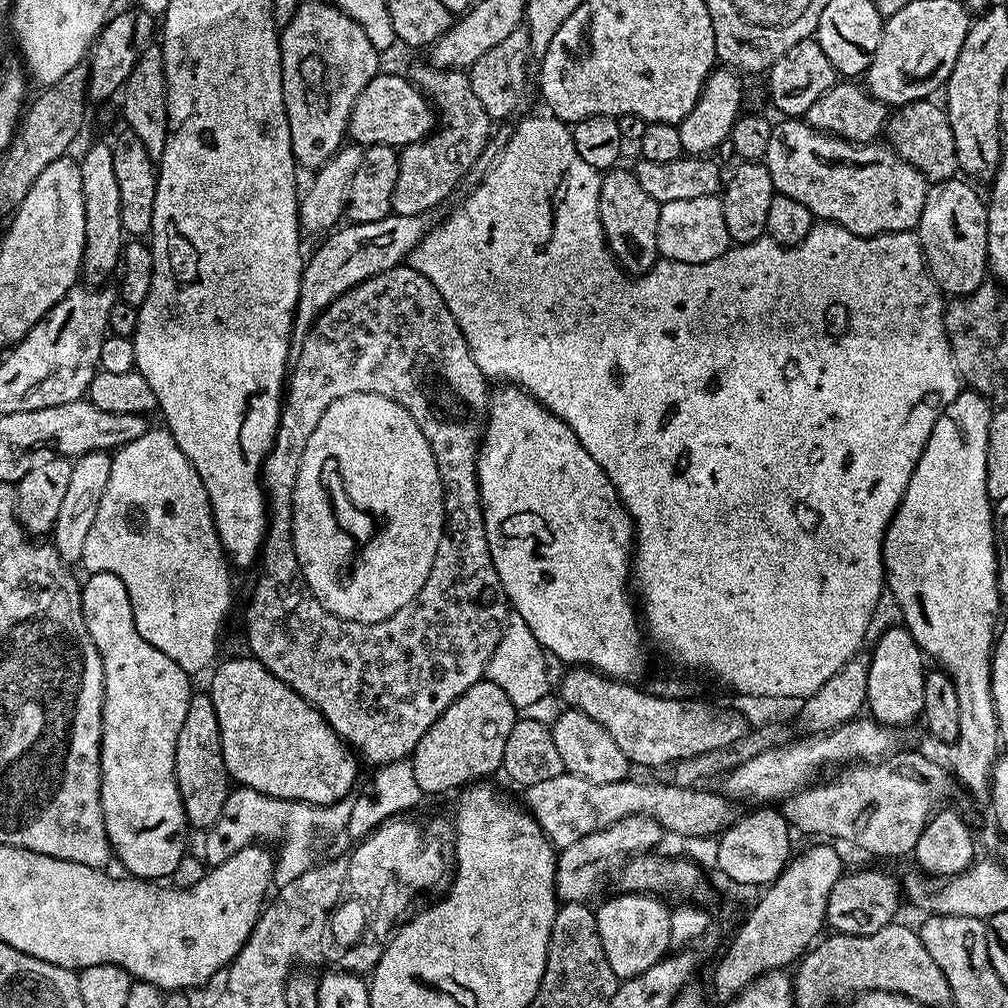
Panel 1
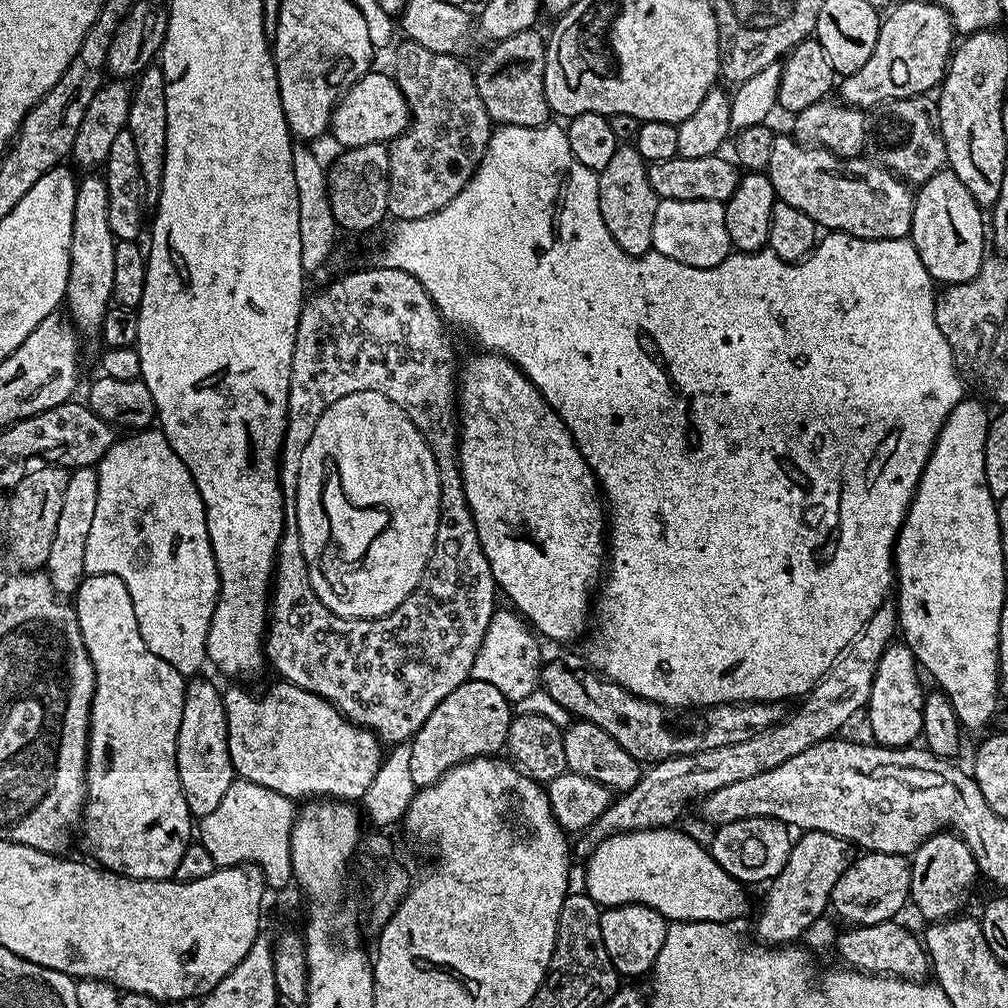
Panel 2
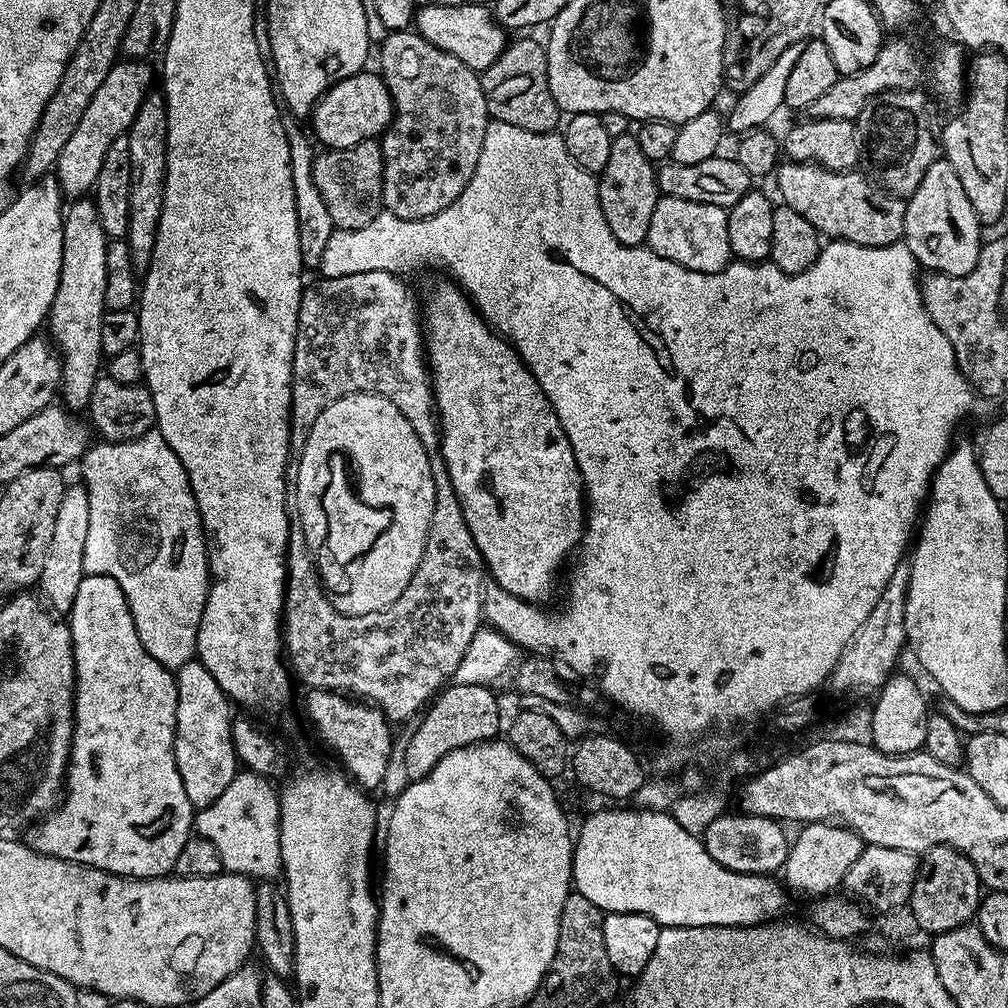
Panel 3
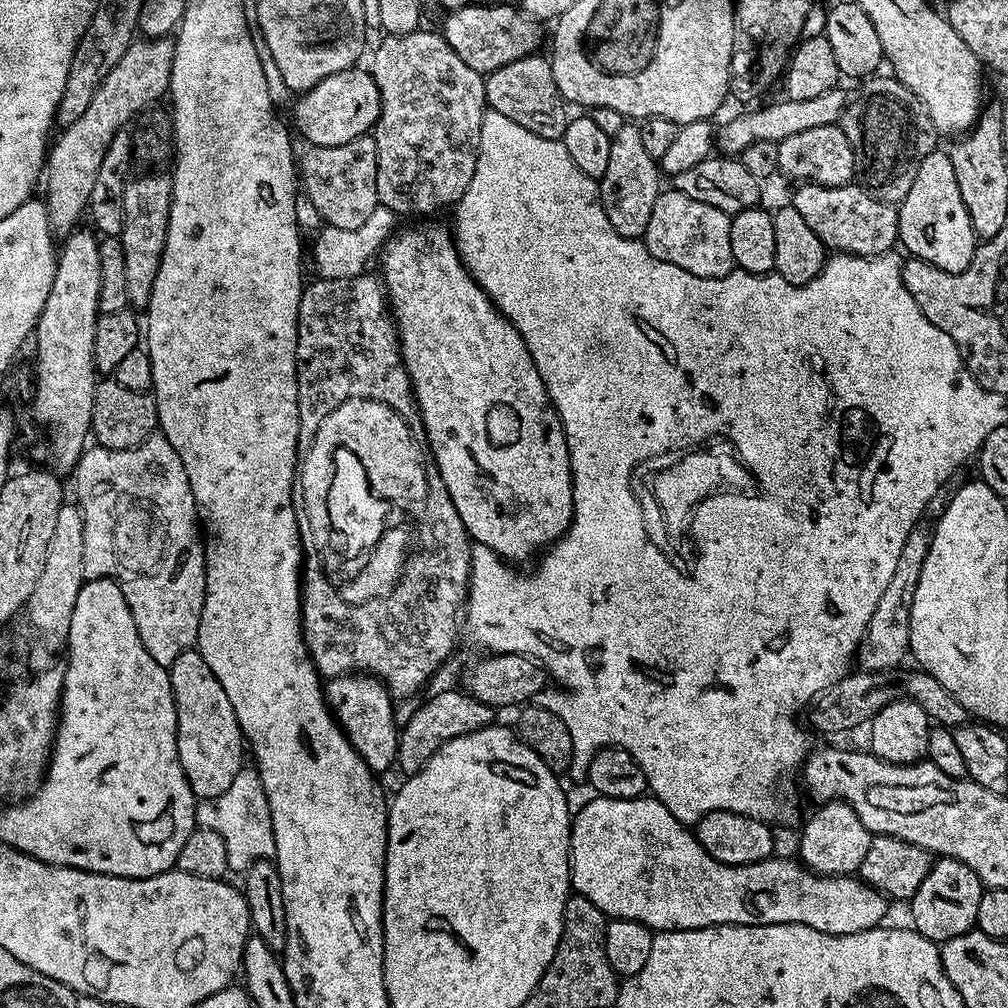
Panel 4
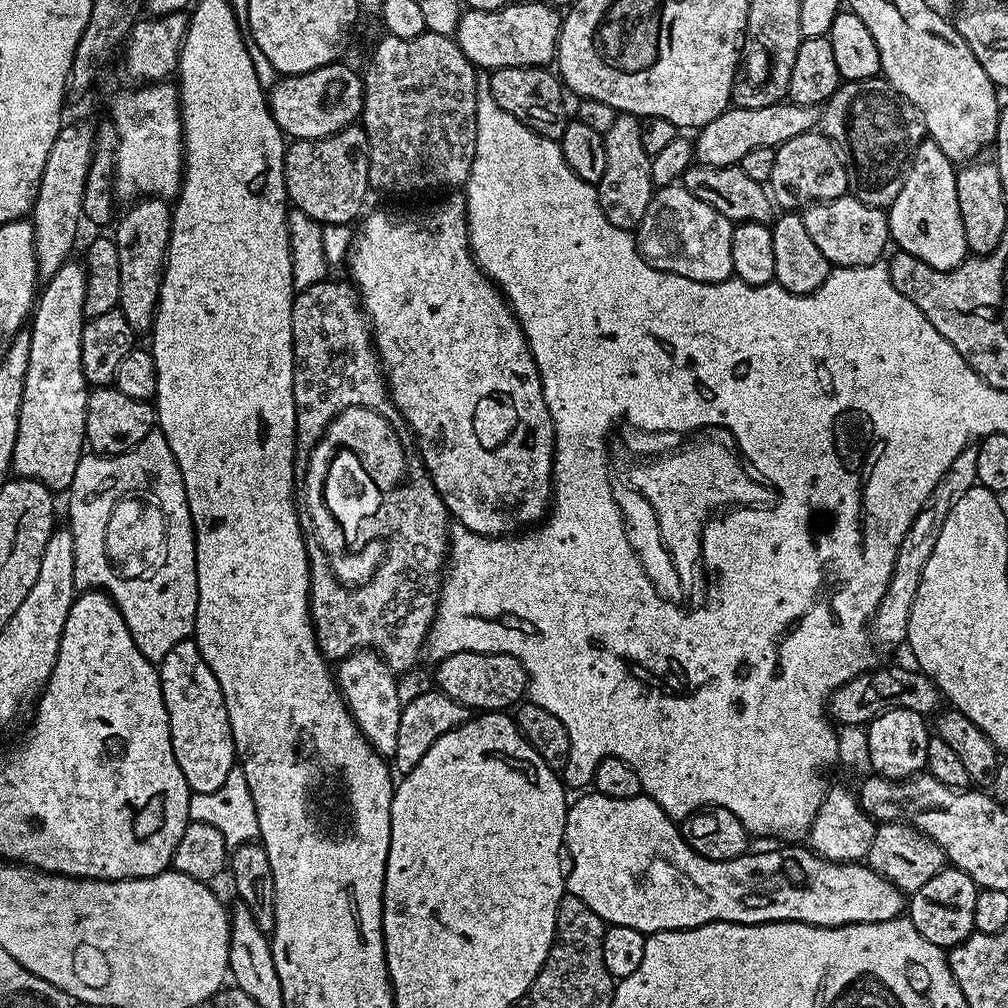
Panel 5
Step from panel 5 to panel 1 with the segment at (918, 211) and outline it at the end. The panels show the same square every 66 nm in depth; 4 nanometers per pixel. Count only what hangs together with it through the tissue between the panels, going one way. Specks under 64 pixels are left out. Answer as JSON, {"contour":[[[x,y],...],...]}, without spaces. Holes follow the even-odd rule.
{"contour":[[[953,178],[933,183],[928,189],[926,206],[922,210],[918,235],[920,249],[924,252],[924,263],[941,293],[952,298],[969,296],[978,286],[986,283],[988,270],[988,210],[985,201],[967,184],[967,179]]]}

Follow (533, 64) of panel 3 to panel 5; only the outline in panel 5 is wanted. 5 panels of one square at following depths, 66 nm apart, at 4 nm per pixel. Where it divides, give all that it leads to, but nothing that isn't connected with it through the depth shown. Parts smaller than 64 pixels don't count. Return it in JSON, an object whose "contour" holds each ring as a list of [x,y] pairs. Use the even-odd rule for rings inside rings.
{"contour":[[[498,68],[491,73],[488,85],[492,91],[494,102],[506,110],[506,114],[514,114],[518,122],[522,122],[530,130],[540,136],[559,138],[570,122],[570,108],[564,105],[565,89],[555,75],[542,68]]]}

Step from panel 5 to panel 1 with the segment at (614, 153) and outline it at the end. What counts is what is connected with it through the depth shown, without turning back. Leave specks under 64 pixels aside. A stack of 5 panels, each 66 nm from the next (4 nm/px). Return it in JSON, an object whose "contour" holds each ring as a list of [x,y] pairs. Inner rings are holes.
{"contour":[[[617,166],[603,173],[598,198],[598,214],[602,222],[604,240],[608,250],[616,258],[617,264],[635,278],[645,276],[661,259],[658,250],[658,214],[660,203],[646,190],[642,190],[642,182],[638,182],[635,171]]]}

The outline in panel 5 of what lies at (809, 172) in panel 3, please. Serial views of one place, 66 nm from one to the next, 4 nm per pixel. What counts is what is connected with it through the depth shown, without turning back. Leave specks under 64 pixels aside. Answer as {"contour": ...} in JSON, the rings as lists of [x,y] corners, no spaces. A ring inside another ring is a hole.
{"contour":[[[849,194],[810,204],[803,209],[802,215],[810,239],[818,245],[818,250],[822,250],[822,255],[827,258],[829,265],[838,268],[870,266],[881,263],[883,256],[880,255],[889,251],[887,211],[870,206],[857,196]]]}

